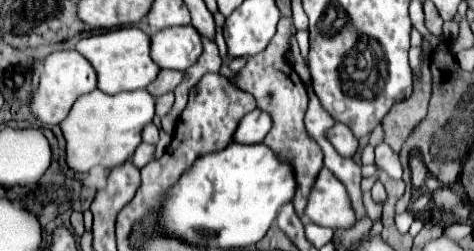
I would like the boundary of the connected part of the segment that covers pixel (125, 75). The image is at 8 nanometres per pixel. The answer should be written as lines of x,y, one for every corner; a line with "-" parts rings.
122,27
116,31
108,31
102,35
90,35
76,43
76,51
88,59
88,63
94,67
98,77
98,89
116,95
120,91
136,91
146,89
152,79
158,75
156,63
150,59
150,37
134,27

